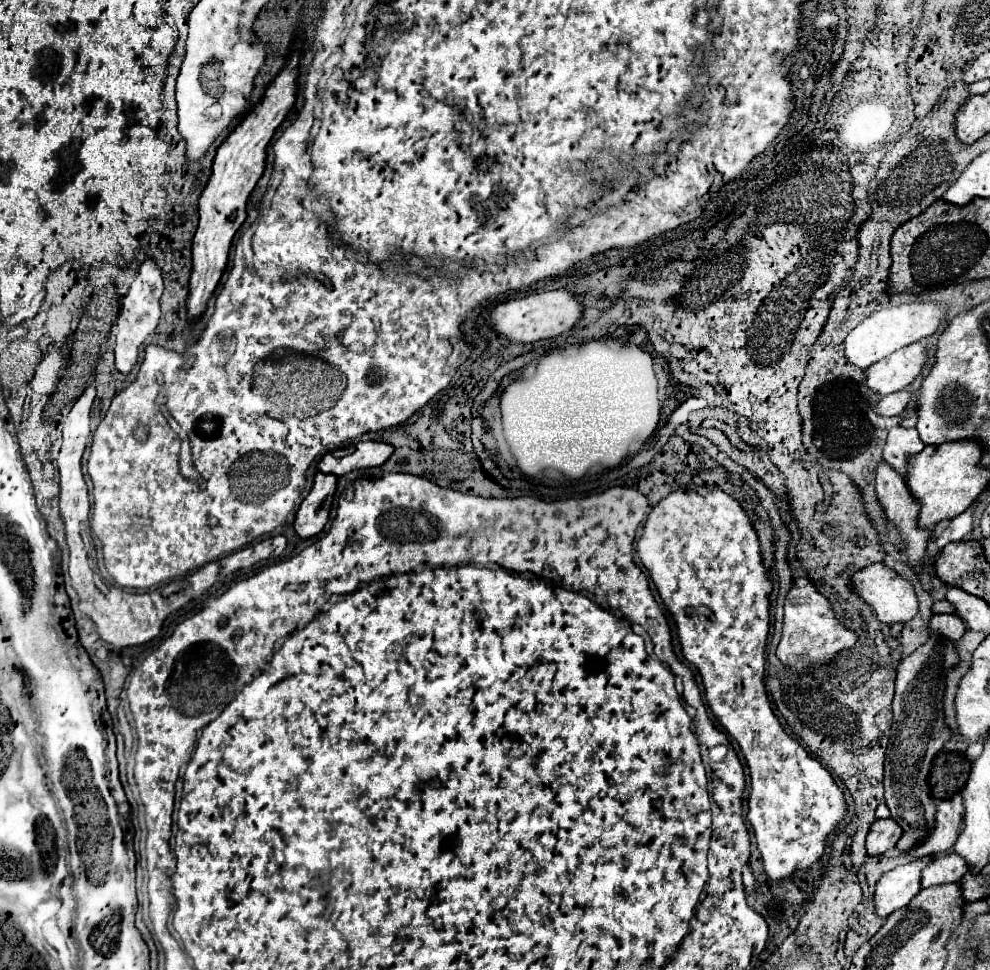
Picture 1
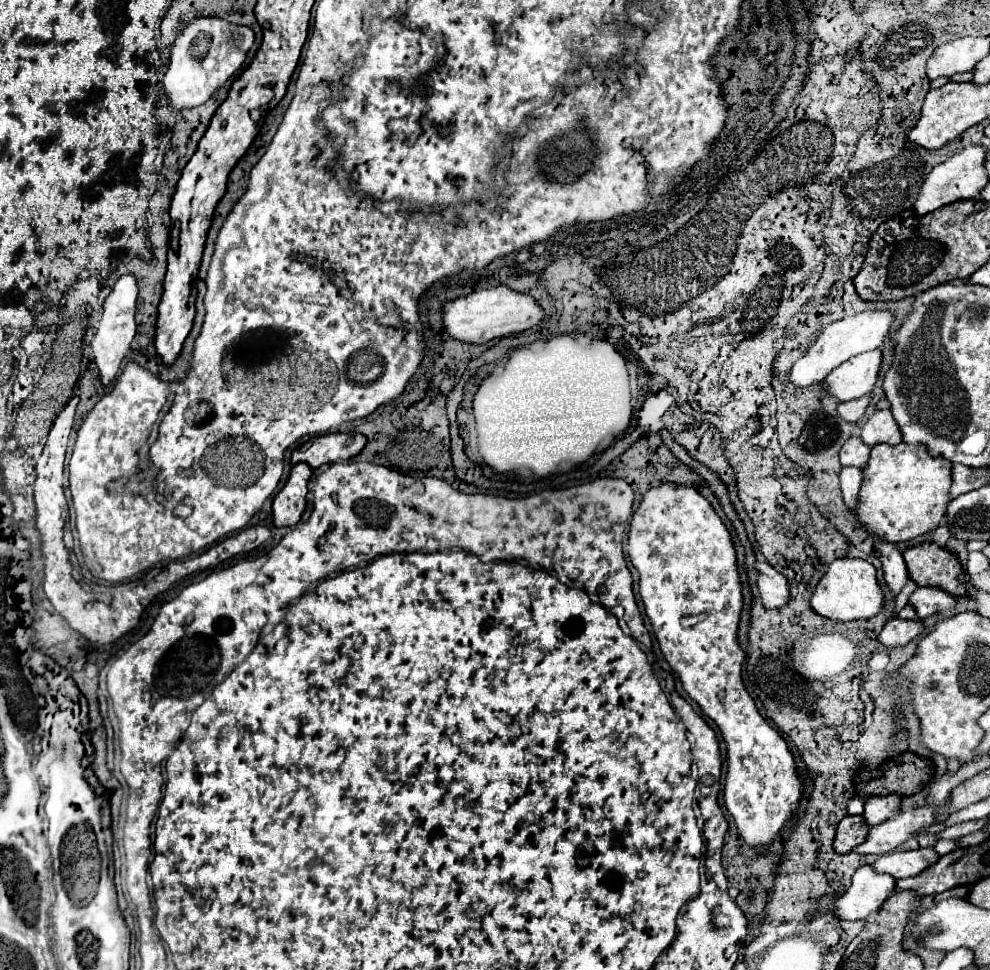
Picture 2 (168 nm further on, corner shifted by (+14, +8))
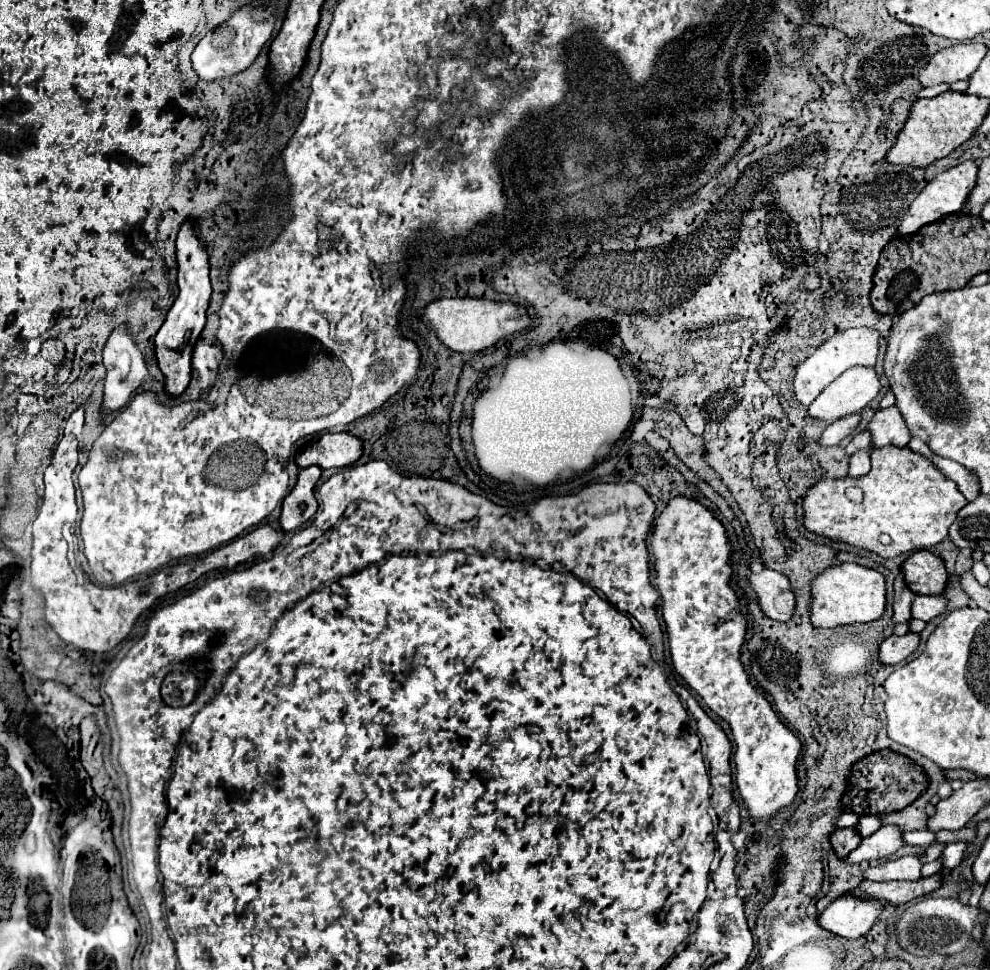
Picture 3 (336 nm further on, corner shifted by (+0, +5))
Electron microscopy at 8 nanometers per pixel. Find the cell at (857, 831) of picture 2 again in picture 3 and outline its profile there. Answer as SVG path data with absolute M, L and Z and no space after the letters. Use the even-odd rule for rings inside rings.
M839 828L835 830L835 834L831 834L831 844L839 858L847 858L859 846L861 840L863 838L857 828Z

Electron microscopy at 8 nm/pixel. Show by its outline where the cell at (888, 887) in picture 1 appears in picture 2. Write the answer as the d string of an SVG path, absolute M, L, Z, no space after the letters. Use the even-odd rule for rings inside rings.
M871 865L855 871L851 887L835 901L833 915L843 921L865 921L881 909L881 903L895 889L895 879L887 873L875 873Z

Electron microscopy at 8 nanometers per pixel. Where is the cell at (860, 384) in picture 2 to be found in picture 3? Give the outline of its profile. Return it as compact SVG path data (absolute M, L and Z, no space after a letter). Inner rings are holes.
M853 366L815 398L809 406L809 414L831 424L837 418L861 412L875 400L879 390L881 384L873 366Z

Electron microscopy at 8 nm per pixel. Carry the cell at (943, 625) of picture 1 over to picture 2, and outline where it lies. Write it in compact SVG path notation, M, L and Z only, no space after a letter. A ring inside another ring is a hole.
M889 619L881 633L877 635L877 641L885 647L899 647L907 645L911 639L915 639L921 633L923 625L917 621L903 621L903 619Z

